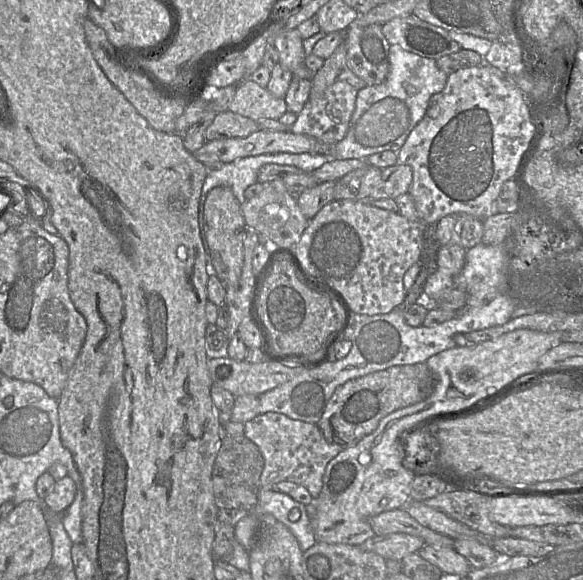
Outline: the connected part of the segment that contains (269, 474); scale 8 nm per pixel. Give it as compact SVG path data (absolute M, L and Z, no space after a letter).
M276 412L259 414L245 422L244 435L258 446L263 455L264 468L260 476L263 489L270 490L278 482L290 481L304 486L313 499L322 490L327 464L345 449L339 444L328 442L316 424L293 420Z

